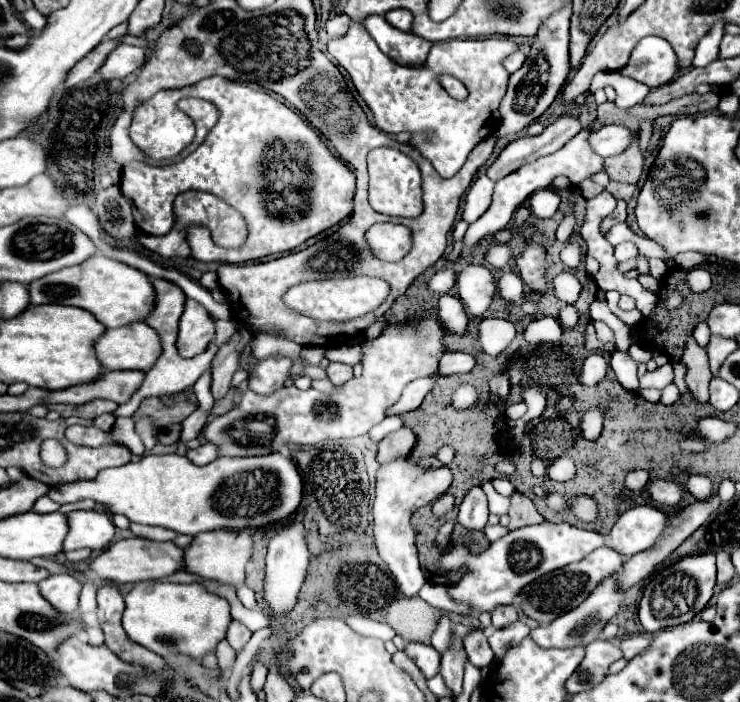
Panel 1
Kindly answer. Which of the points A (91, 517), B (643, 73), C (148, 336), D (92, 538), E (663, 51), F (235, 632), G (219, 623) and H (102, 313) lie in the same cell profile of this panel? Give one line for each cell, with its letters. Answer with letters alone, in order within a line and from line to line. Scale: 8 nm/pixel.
A D
B E
C
F
G
H

